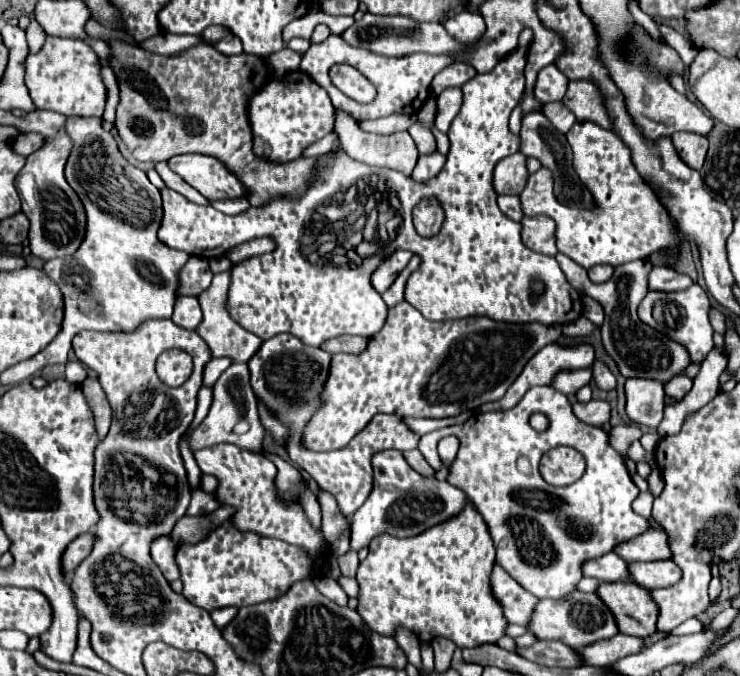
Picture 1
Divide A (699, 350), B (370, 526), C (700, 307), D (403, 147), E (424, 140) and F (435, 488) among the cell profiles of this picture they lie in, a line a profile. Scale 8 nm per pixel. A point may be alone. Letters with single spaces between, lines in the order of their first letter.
A C
B F
D
E

